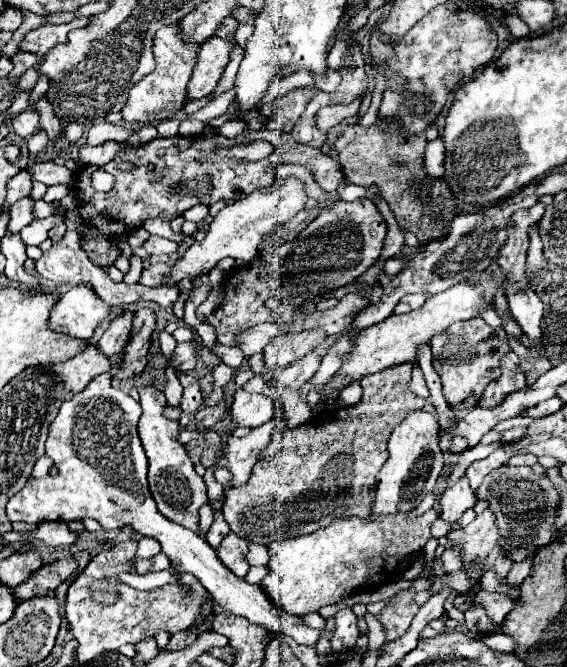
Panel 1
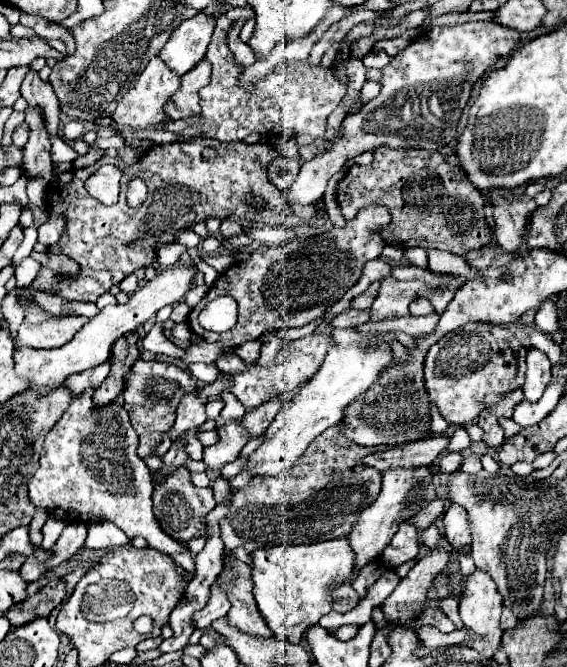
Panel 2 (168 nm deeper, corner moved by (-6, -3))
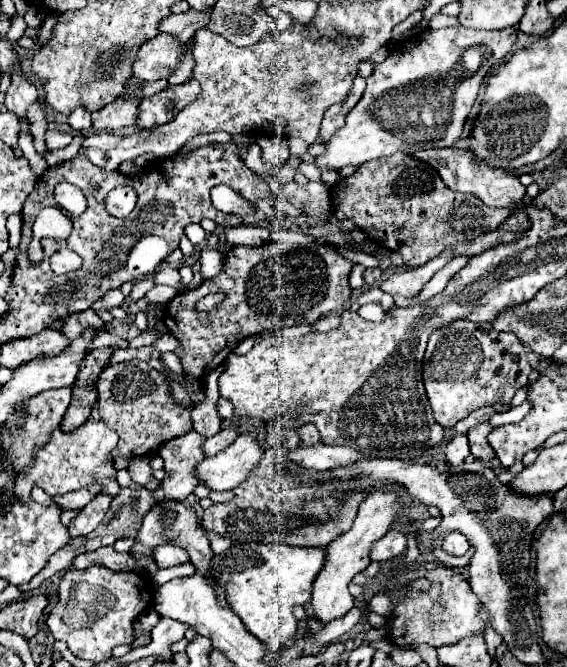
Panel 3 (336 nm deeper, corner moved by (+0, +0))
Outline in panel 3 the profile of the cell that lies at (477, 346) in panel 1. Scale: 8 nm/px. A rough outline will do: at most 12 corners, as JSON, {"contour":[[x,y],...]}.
{"contour":[[488,322],[436,330],[424,388],[444,428],[528,384],[526,346]]}

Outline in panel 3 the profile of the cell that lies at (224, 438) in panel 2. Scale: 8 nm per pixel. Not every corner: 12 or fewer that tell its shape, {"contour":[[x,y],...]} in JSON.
{"contour":[[192,428],[160,446],[166,478],[156,502],[186,500],[200,484],[206,436]]}

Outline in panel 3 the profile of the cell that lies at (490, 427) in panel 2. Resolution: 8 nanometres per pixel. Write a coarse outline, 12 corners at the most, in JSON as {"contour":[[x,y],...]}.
{"contour":[[482,422],[468,430],[470,452],[484,462],[494,458],[488,444],[492,426]]}

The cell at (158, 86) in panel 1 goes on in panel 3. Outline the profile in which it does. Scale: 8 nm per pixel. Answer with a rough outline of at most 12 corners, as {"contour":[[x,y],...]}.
{"contour":[[130,78],[126,92],[92,114],[96,132],[134,126],[144,80]]}

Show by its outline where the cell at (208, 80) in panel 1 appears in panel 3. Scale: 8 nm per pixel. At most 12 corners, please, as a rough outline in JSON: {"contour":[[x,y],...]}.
{"contour":[[198,80],[140,104],[140,128],[166,124],[200,94]]}

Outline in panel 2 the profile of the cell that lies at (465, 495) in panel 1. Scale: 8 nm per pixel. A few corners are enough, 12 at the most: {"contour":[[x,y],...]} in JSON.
{"contour":[[460,507],[444,515],[446,539],[454,551],[470,549],[468,517]]}

